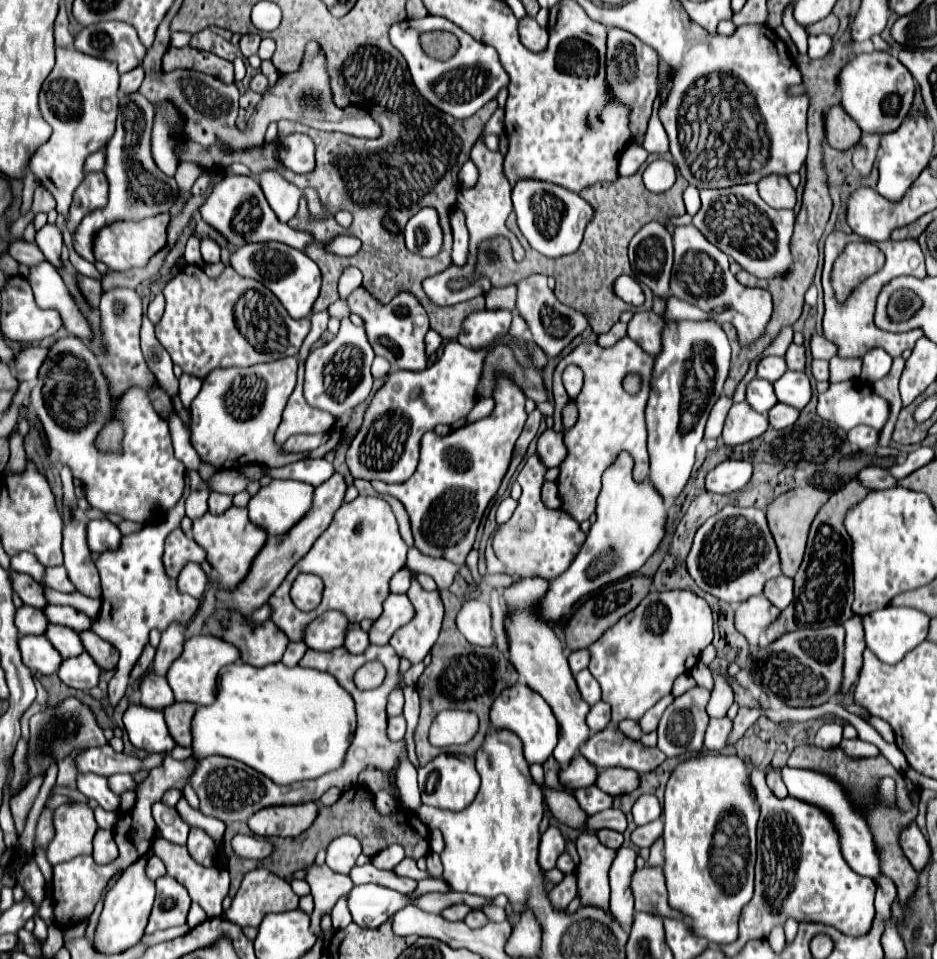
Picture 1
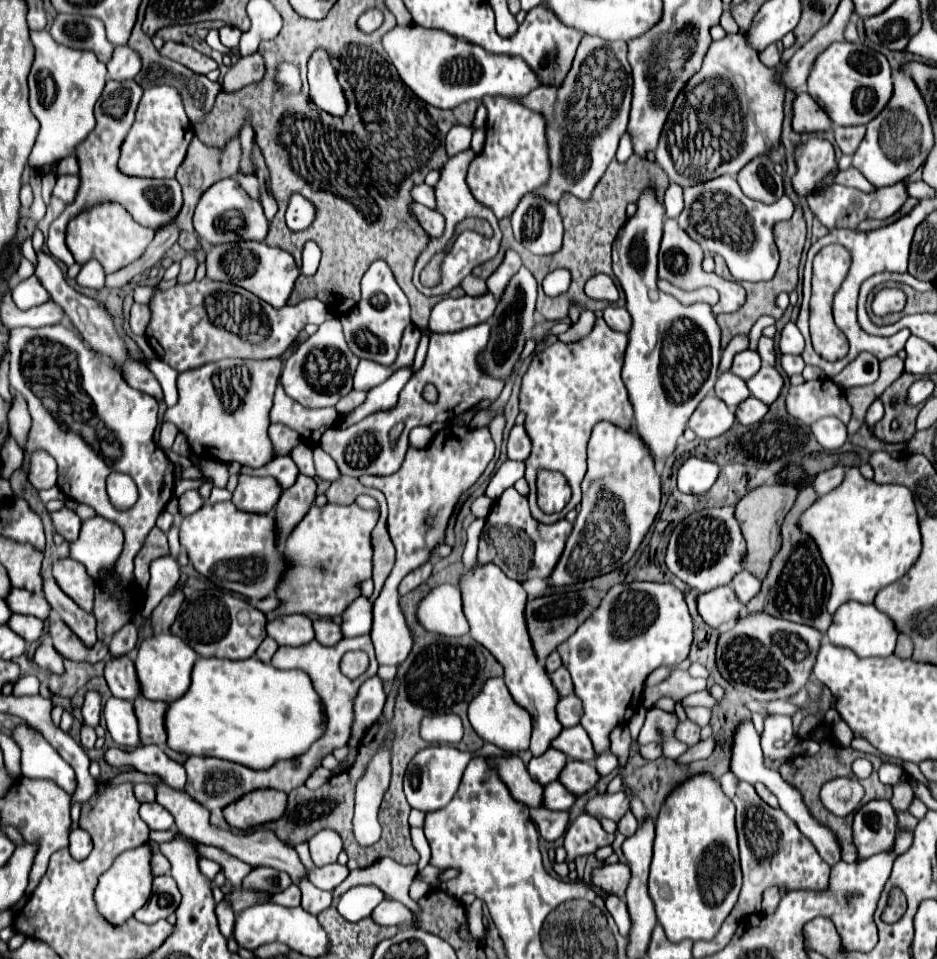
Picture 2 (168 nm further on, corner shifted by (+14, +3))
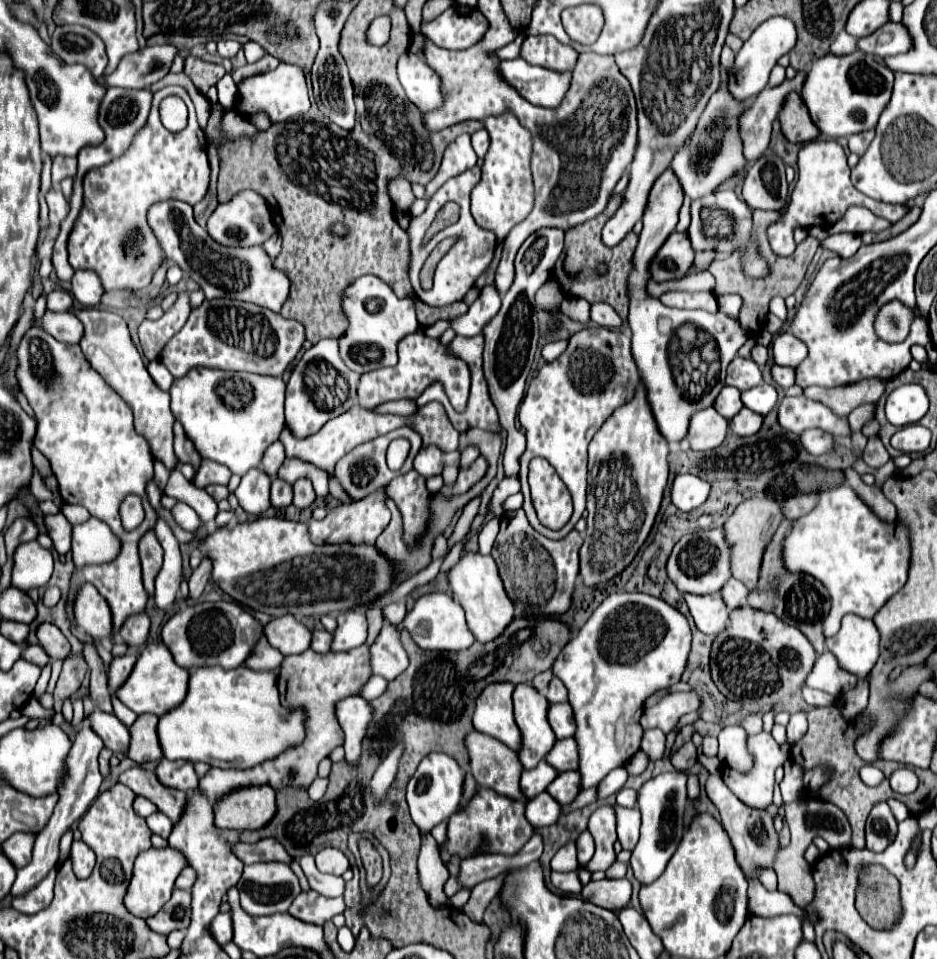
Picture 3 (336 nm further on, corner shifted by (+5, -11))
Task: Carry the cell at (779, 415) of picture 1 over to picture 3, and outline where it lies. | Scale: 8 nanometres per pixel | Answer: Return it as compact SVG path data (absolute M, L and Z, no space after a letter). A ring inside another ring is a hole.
M743 408L735 418L729 420L729 424L731 424L731 432L739 436L753 436L759 432L759 426L763 426L763 416L753 414L753 410Z

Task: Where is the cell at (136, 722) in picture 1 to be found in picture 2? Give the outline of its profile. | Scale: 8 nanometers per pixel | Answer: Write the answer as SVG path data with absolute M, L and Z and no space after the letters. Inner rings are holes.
M110 698L102 708L102 716L104 716L106 728L116 744L140 746L138 722L134 720L132 702Z

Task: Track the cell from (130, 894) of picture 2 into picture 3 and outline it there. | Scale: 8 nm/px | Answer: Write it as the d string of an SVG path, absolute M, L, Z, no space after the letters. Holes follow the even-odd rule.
M151 848L147 852L141 852L135 860L135 868L133 868L133 878L129 882L129 888L127 888L127 894L123 898L123 904L127 906L127 910L131 914L135 914L137 918L143 918L147 920L151 914L157 914L163 904L171 898L171 890L173 890L173 882L175 878L179 876L179 872L185 868L185 860L183 856L173 850L173 848L163 848L163 850L157 850L157 848Z

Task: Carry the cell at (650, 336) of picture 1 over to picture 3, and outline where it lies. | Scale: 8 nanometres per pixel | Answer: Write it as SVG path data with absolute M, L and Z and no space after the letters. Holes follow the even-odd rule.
M597 302L591 306L591 320L603 328L621 328L623 326L623 320L619 318L619 314L603 302Z

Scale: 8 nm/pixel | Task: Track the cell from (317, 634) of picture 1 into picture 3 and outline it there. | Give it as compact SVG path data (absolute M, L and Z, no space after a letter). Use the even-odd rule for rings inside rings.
M281 616L273 618L265 626L265 638L269 644L281 654L303 654L307 648L311 648L311 632L307 626L297 622L293 616Z

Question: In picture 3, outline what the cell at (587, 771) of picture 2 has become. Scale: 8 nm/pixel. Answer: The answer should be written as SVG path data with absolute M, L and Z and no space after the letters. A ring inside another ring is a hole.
M561 772L547 792L563 806L569 806L577 796L579 796L579 772Z

